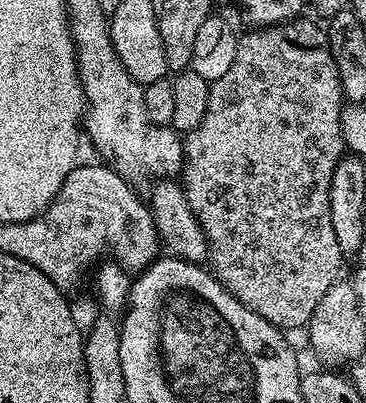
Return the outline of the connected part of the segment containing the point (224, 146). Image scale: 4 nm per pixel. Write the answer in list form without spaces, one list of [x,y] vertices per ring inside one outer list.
[[[307,17],[292,19],[288,23],[275,23],[272,27],[258,27],[250,29],[247,35],[243,34],[238,40],[236,57],[228,68],[224,77],[213,80],[210,83],[208,93],[208,109],[204,119],[196,129],[192,129],[185,136],[182,145],[184,162],[180,182],[188,197],[188,205],[192,205],[192,213],[196,213],[196,221],[200,221],[200,229],[210,246],[208,256],[212,274],[230,294],[235,295],[240,302],[252,313],[264,317],[273,327],[287,329],[286,327],[305,328],[309,324],[316,305],[328,293],[328,289],[340,278],[338,270],[342,267],[344,254],[340,244],[336,241],[335,230],[332,229],[331,210],[329,208],[329,190],[331,188],[332,173],[336,165],[347,150],[346,142],[342,136],[342,108],[344,96],[340,77],[336,69],[336,61],[330,52],[330,46],[326,40],[325,30],[317,27]]]

